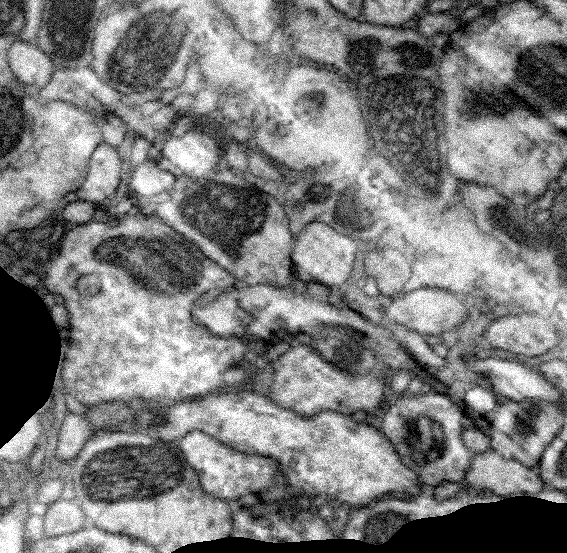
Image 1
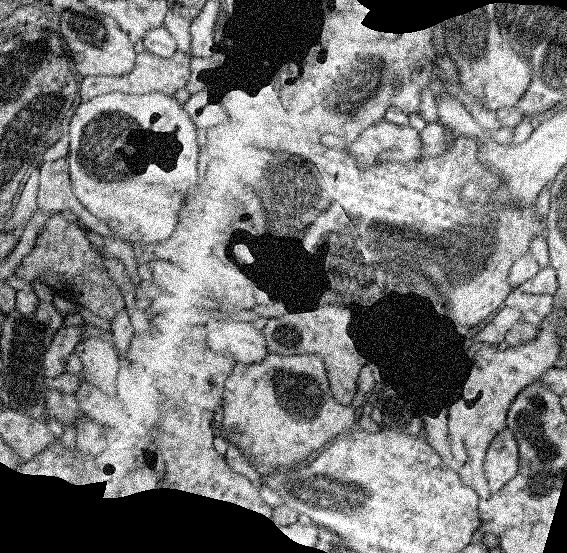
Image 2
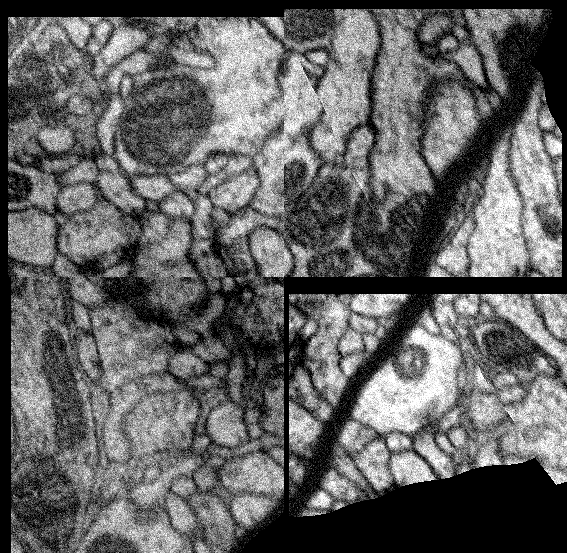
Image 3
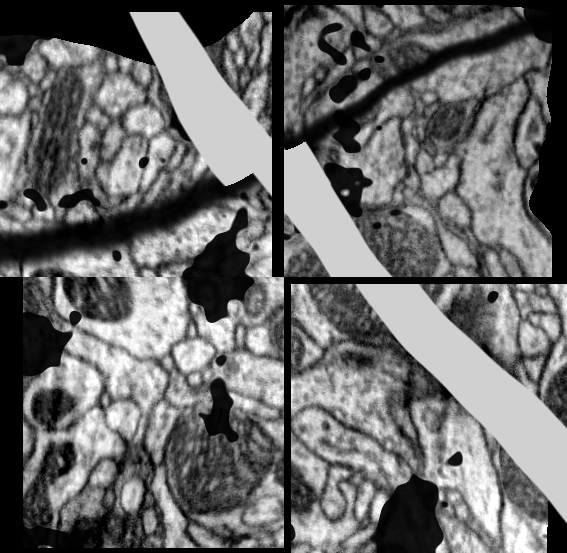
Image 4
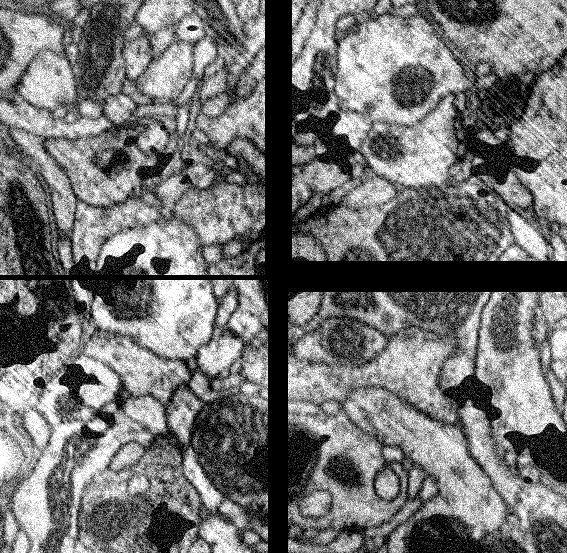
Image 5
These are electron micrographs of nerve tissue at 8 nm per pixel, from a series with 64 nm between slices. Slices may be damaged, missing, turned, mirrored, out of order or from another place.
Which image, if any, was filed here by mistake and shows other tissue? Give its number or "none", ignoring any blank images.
1

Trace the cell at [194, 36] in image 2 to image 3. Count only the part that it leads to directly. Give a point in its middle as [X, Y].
[115, 186]

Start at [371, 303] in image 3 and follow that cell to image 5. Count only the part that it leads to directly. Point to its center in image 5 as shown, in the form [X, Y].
[370, 194]

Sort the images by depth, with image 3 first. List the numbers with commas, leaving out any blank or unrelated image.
3, 5, 4, 2

